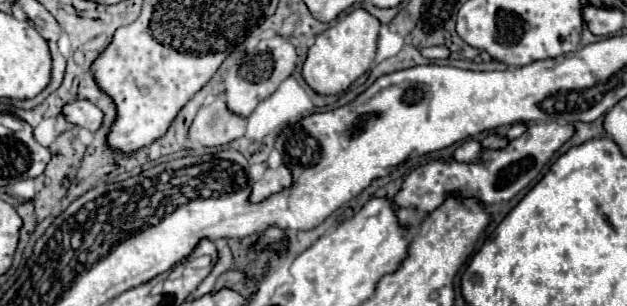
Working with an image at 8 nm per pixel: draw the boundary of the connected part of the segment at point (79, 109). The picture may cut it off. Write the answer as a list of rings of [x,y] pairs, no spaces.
[[[76,99],[74,103],[66,103],[66,107],[62,107],[62,117],[72,125],[80,125],[90,131],[96,131],[102,123],[102,111],[84,99]]]

